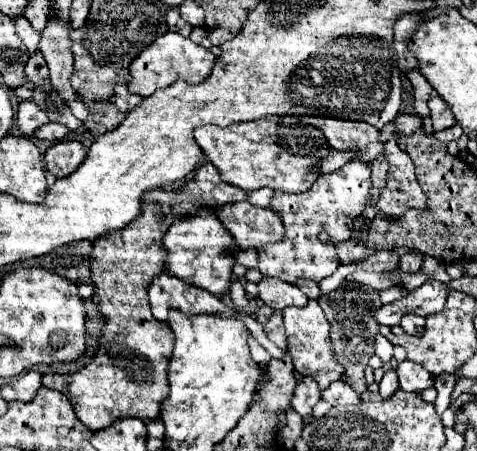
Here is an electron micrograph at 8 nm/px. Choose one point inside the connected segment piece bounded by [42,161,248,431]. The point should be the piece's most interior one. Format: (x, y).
(129, 376)

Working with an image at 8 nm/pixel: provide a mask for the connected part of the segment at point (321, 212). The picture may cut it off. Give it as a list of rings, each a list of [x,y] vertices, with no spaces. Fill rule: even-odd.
[[[358,161],[346,163],[340,171],[322,175],[306,193],[282,193],[276,191],[270,207],[282,215],[286,235],[282,243],[264,247],[258,251],[258,269],[264,277],[276,277],[288,283],[294,283],[300,277],[322,281],[338,269],[336,243],[350,237],[352,221],[362,213],[364,203],[370,195],[370,167]],[[326,231],[328,241],[322,243],[318,235]]]

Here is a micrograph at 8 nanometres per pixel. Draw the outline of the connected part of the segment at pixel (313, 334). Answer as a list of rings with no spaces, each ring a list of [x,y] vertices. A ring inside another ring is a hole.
[[[310,301],[306,307],[286,307],[284,327],[288,337],[288,353],[292,357],[296,373],[314,379],[322,391],[328,389],[330,383],[342,379],[344,367],[338,363],[334,355],[334,345],[330,341],[330,323],[326,321],[326,315],[320,309],[318,301]]]

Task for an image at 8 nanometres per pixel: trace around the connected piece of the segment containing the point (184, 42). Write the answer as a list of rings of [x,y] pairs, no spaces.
[[[168,31],[166,35],[160,35],[152,45],[148,45],[132,63],[130,63],[130,83],[128,89],[140,97],[150,97],[158,89],[170,87],[176,79],[184,79],[188,83],[202,83],[212,73],[212,67],[216,63],[216,57],[210,49],[204,49],[202,45],[192,43],[188,37],[182,37],[180,33]]]

